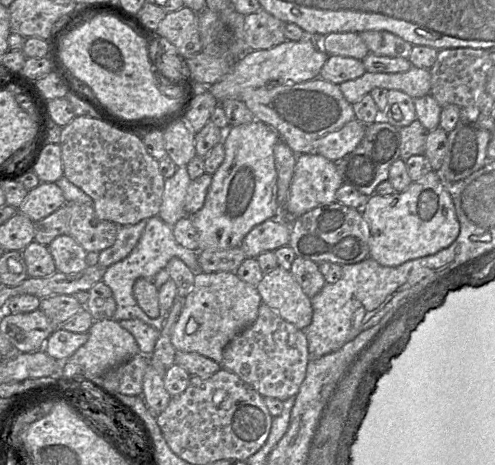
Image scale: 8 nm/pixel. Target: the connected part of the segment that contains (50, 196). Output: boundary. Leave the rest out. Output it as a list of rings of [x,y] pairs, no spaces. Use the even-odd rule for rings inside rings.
[[[40,182],[28,190],[18,211],[37,222],[65,204],[62,190],[55,182]]]

